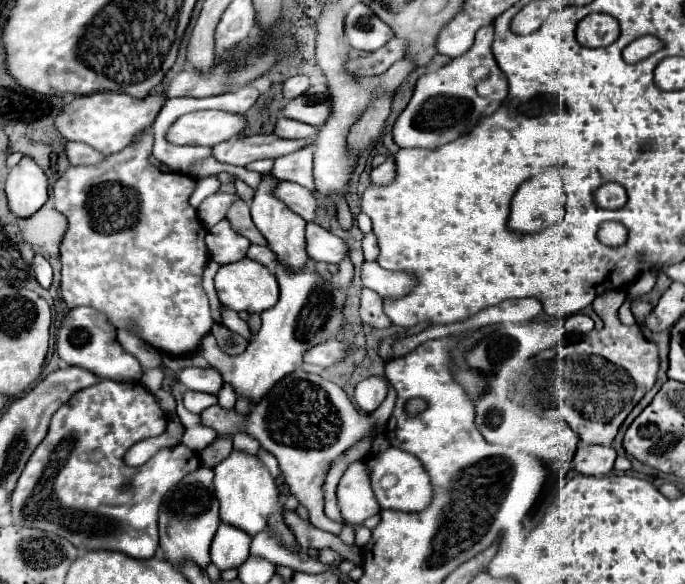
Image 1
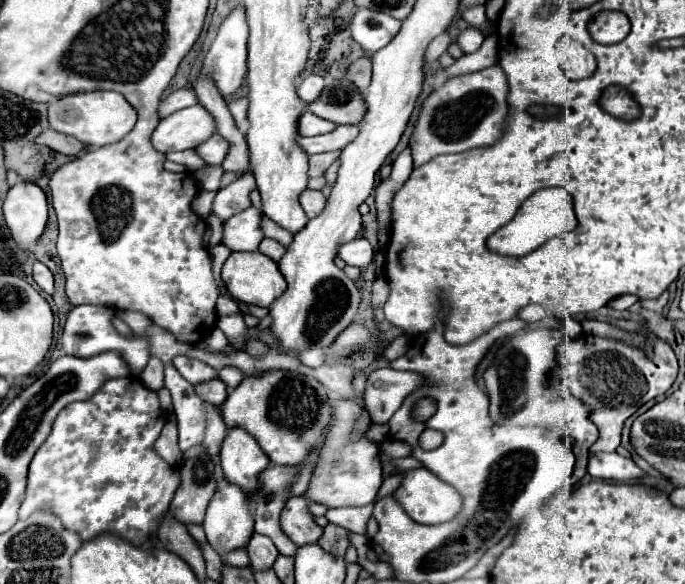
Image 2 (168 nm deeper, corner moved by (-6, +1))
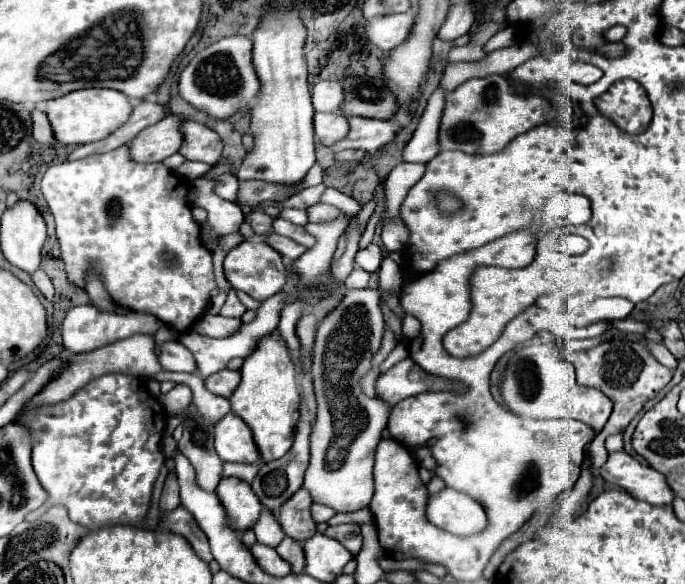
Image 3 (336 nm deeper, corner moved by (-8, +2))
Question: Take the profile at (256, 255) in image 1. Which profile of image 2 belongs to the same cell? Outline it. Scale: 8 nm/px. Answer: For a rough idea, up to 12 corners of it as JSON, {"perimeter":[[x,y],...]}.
{"perimeter":[[262,239],[258,251],[268,255],[272,261],[280,261],[284,245]]}

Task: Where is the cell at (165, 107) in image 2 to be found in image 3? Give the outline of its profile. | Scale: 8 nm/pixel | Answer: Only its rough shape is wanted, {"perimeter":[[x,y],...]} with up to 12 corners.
{"perimeter":[[140,102],[108,138],[78,146],[68,160],[110,152],[164,118],[156,102]]}

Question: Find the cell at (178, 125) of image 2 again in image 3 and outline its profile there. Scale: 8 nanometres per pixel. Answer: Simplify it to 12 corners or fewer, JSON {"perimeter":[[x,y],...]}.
{"perimeter":[[178,114],[128,142],[134,162],[162,162],[178,152]]}

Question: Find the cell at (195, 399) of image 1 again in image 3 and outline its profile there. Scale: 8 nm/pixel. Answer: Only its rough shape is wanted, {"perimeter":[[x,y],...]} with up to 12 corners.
{"perimeter":[[224,370],[204,380],[206,388],[230,398],[240,384],[238,370]]}

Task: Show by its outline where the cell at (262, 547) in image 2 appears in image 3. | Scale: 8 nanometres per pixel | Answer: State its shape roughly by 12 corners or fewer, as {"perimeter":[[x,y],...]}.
{"perimeter":[[260,512],[254,532],[260,544],[276,548],[286,536],[278,516]]}

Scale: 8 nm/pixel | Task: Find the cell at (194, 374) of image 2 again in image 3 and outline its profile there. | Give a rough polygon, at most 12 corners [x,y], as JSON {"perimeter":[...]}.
{"perimeter":[[178,340],[160,346],[158,362],[170,372],[194,372],[190,350]]}

